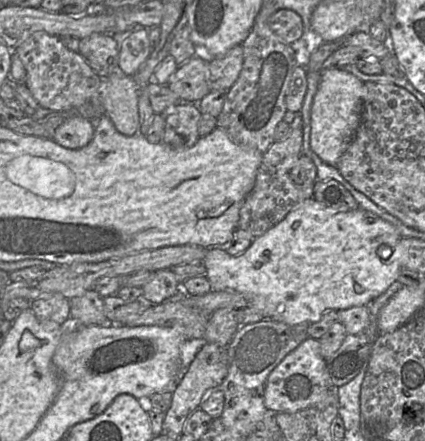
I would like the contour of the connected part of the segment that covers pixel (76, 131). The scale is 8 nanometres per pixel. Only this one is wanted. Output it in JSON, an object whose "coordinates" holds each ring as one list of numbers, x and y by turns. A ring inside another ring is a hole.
{"coordinates":[[70,114,55,129,52,139,68,149,80,149,90,143,94,136,94,122,78,115]]}

